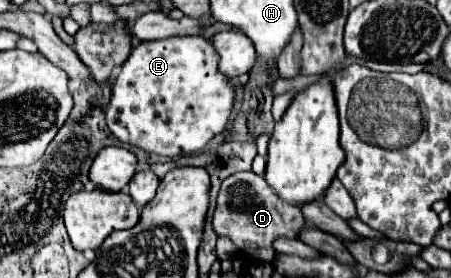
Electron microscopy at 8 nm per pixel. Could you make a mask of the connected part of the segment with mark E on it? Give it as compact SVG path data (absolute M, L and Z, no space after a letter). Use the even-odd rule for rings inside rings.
M202 35L138 43L112 85L106 121L114 137L166 157L200 151L224 131L234 105L232 79L218 71L218 61L212 39Z

